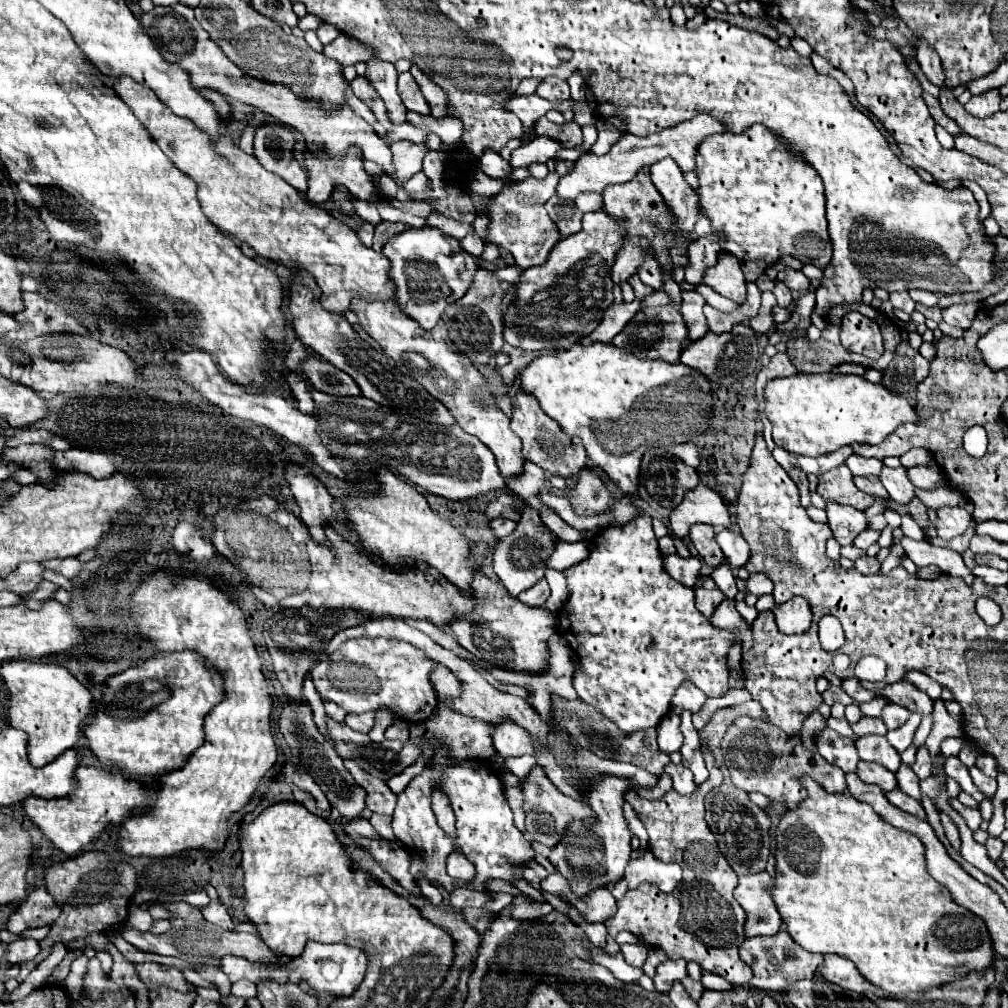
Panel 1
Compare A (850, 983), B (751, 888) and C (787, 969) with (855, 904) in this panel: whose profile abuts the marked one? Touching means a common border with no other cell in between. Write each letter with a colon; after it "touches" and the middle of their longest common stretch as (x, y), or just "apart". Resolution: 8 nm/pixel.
A: touches (846, 958)
B: touches (775, 902)
C: touches (798, 944)

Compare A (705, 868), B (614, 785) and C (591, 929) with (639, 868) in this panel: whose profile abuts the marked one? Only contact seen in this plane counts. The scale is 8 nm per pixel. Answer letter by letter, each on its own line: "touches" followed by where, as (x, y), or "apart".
A: touches (658, 886)
B: touches (625, 868)
C: apart

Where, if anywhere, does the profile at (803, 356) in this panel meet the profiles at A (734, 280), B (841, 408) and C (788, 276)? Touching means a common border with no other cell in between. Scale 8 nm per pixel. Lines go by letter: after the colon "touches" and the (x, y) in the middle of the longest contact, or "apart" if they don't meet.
A: apart
B: touches (815, 373)
C: apart

